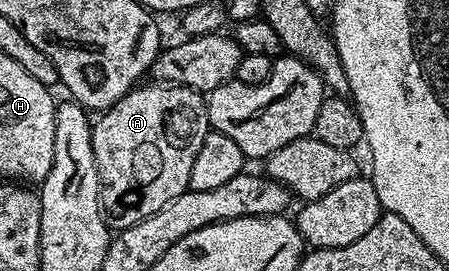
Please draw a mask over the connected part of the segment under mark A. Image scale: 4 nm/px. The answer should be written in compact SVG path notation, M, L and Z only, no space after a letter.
M178 85L143 86L136 86L108 111L102 112L91 129L91 144L99 170L99 198L107 226L111 229L122 229L137 225L137 221L145 221L145 217L157 213L157 209L173 201L173 197L188 190L189 169L193 169L197 149L201 149L201 141L205 141L209 130L207 101L200 92Z

